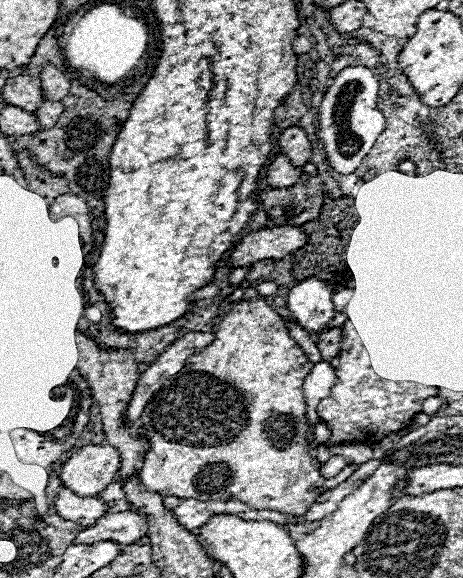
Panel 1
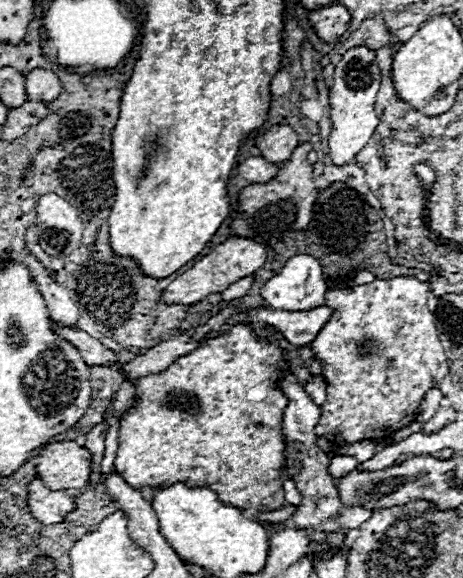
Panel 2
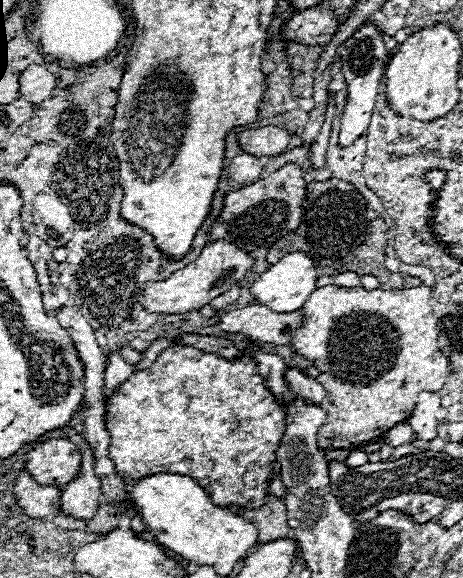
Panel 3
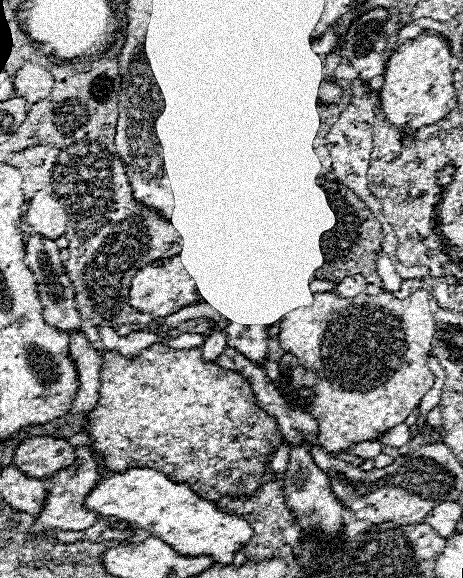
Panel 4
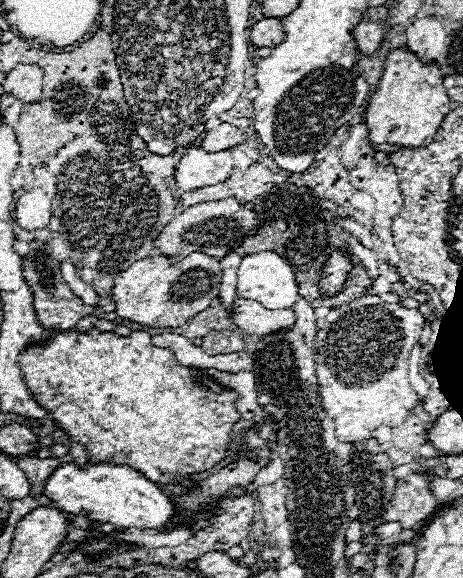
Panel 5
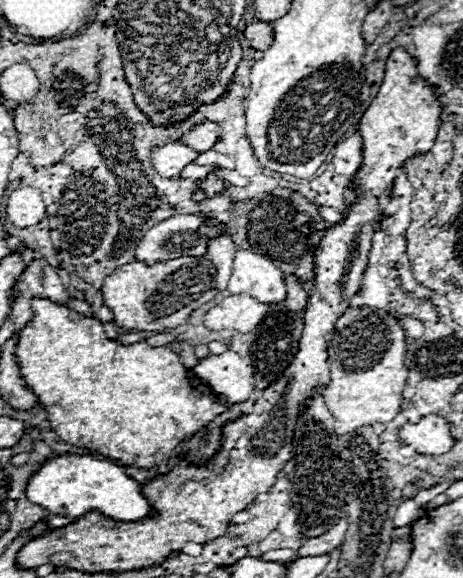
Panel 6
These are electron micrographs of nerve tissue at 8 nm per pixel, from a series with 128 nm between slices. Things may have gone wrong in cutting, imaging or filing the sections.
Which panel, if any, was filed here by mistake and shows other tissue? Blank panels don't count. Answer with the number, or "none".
none

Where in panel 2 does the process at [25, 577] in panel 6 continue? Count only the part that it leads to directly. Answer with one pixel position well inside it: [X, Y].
[95, 440]

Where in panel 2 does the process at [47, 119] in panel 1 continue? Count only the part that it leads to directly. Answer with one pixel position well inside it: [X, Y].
[18, 122]

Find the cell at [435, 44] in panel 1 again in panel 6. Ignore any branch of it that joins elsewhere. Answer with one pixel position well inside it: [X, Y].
[194, 503]

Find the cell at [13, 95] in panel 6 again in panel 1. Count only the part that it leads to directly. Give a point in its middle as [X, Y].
[56, 86]

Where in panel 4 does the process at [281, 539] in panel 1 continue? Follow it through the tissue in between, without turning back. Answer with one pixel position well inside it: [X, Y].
[144, 498]

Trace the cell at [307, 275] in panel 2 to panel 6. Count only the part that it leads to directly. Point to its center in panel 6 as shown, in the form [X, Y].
[254, 274]

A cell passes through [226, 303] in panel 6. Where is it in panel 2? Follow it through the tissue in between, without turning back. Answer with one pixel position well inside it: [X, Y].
[380, 352]

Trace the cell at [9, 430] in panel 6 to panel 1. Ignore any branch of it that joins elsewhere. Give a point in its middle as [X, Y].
[92, 468]

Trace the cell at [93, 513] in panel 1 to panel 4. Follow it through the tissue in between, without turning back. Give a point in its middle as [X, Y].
[26, 495]

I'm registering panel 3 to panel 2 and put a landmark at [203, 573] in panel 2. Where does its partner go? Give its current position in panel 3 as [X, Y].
[203, 573]

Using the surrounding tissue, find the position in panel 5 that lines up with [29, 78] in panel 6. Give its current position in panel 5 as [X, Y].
[29, 78]

